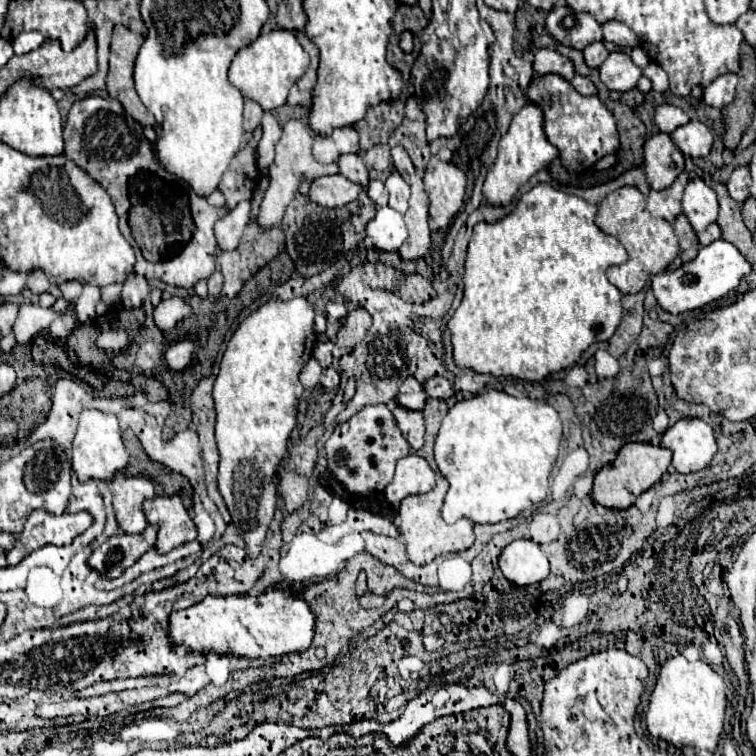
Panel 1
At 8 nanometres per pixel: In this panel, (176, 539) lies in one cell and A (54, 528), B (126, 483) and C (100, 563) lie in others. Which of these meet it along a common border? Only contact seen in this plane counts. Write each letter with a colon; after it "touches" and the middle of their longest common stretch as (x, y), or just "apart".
A: apart
B: touches (144, 509)
C: touches (156, 533)

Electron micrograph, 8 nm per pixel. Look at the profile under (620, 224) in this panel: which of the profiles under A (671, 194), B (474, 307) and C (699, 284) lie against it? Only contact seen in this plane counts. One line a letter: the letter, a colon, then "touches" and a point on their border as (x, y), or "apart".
A: touches (653, 214)
B: touches (622, 246)
C: touches (658, 273)

